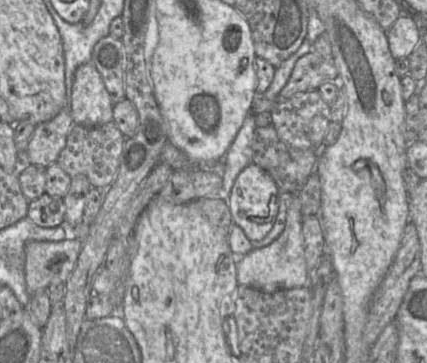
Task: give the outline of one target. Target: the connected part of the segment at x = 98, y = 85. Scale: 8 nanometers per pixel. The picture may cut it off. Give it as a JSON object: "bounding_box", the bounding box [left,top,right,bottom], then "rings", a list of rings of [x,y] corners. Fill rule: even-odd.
{"bounding_box":[70,61,113,127],"rings":[[[92,61],[74,73],[70,113],[74,124],[96,127],[113,120],[113,104],[102,76]]]}

